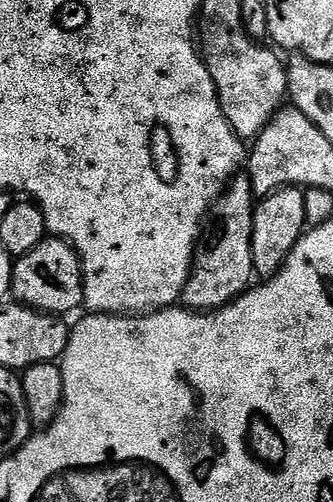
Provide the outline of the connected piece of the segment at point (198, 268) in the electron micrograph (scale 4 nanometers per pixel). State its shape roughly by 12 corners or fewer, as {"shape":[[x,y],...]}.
{"shape":[[237,174],[182,303],[221,311],[254,283],[252,180]]}

